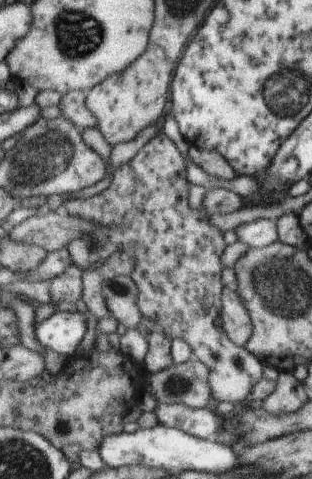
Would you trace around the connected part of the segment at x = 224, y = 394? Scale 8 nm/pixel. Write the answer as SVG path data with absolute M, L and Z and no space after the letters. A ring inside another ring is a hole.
M161 133L160 135L154 137L141 151L132 162L127 162L123 164L120 168L116 169L113 182L108 189L100 193L99 195L94 195L93 198L89 199L79 199L78 196L69 196L67 193L64 197L67 201L65 209L73 213L74 216L80 218L86 218L86 220L94 221L96 224L102 226L96 234L90 234L92 238L96 238L102 244L106 244L109 241L121 247L121 251L130 254L135 259L135 270L132 273L132 277L138 283L141 288L141 294L139 296L139 305L142 312L146 318L152 320L152 324L159 323L169 334L172 340L176 339L186 339L186 342L190 343L196 357L204 361L212 370L211 384L213 388L213 396L218 401L230 401L230 402L244 402L251 399L253 394L253 388L264 378L264 365L265 363L261 360L259 356L256 356L252 351L249 351L247 347L240 346L236 344L228 334L225 329L225 323L223 320L223 310L225 307L225 302L223 300L225 286L222 284L224 280L224 270L226 270L225 262L223 261L223 256L226 250L228 250L228 244L226 244L226 238L224 238L224 232L214 226L210 222L210 215L212 215L209 210L204 206L201 209L192 208L190 204L190 180L188 180L188 164L186 164L186 158L184 154L178 150L176 142L169 138L168 136Z

